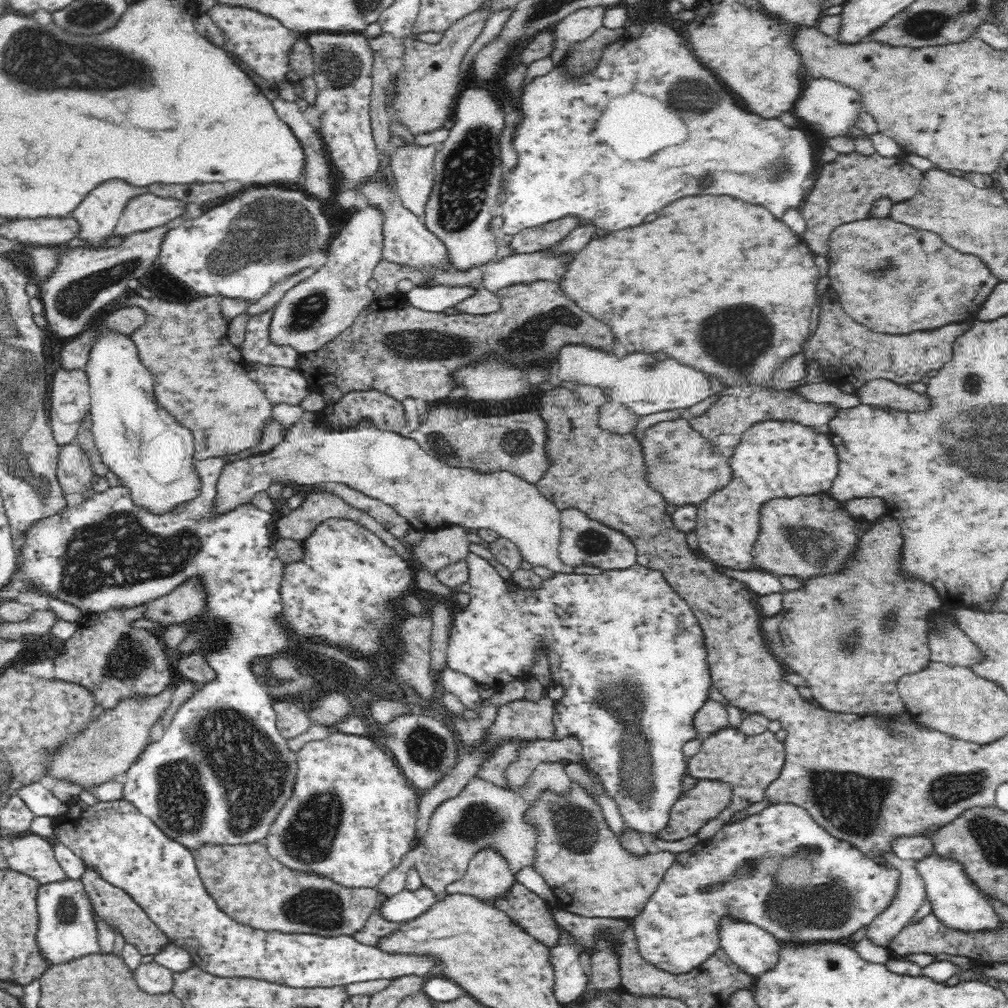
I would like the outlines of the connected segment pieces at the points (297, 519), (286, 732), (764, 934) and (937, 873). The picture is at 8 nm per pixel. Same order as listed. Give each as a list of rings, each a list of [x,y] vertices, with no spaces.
[[[312,492],[306,496],[305,502],[302,506],[291,512],[290,515],[284,515],[276,521],[276,540],[299,540],[302,541],[306,538],[323,520],[329,518],[345,518],[348,520],[356,521],[357,523],[366,525],[369,529],[372,529],[376,535],[380,535],[380,538],[384,542],[388,543],[388,546],[394,547],[400,555],[408,557],[408,562],[415,566],[411,554],[409,554],[407,543],[400,540],[397,536],[390,534],[383,524],[380,524],[375,518],[368,515],[362,510],[353,508],[346,504],[341,498],[332,496],[331,494],[320,494]]]
[[[285,699],[276,700],[275,709],[280,733],[288,739],[308,732],[308,728],[315,724],[314,719],[296,702]]]
[[[731,910],[720,916],[715,924],[718,948],[721,948],[736,964],[750,976],[758,976],[768,968],[776,966],[781,942],[771,932],[743,918],[737,918]]]
[[[936,856],[922,863],[916,863],[916,868],[925,881],[927,898],[933,908],[932,913],[937,914],[948,927],[985,929],[996,925],[996,917],[990,911],[989,906],[979,898],[977,886],[966,879],[966,875],[962,873],[962,869],[958,865]]]

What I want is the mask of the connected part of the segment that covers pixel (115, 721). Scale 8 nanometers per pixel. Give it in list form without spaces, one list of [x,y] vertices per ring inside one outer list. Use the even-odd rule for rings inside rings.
[[[174,688],[164,690],[163,694],[148,700],[146,704],[133,704],[133,702],[124,702],[120,704],[119,708],[116,708],[114,712],[108,712],[108,714],[102,714],[96,722],[90,724],[90,728],[68,748],[60,750],[56,756],[54,756],[54,762],[52,762],[52,775],[62,780],[76,781],[81,786],[98,786],[99,784],[106,783],[112,779],[120,779],[126,774],[129,768],[136,762],[136,758],[145,750],[149,744],[148,733],[153,724],[162,716],[166,708],[170,708],[170,702],[172,702],[172,696],[174,696]]]

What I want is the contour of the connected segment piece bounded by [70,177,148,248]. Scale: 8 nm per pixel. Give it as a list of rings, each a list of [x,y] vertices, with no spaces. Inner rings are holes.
[[[107,178],[99,182],[90,192],[84,195],[84,198],[77,204],[77,207],[71,212],[70,216],[76,217],[82,225],[84,232],[80,238],[86,238],[88,246],[97,246],[111,234],[111,230],[121,217],[124,207],[136,196],[147,193],[148,188],[130,183],[123,178]]]

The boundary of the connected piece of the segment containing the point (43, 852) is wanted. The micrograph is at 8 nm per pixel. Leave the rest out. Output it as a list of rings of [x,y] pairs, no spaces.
[[[33,832],[13,837],[14,854],[8,858],[10,868],[34,878],[40,885],[70,883],[71,879],[54,856],[53,843]]]

